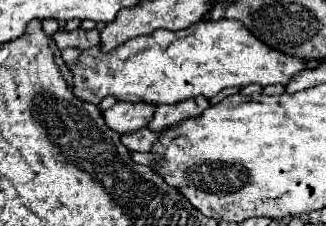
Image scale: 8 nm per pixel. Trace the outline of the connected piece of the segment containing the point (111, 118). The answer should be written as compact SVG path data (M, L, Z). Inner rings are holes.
M116 102L112 108L104 112L104 118L112 130L116 130L118 134L126 134L126 132L136 132L148 126L154 114L154 108L156 106L150 106L146 102L138 102L138 104Z

